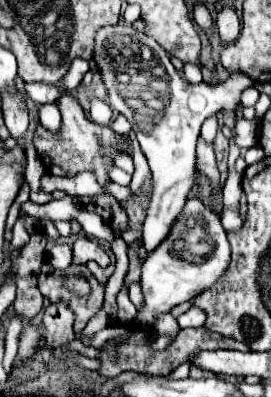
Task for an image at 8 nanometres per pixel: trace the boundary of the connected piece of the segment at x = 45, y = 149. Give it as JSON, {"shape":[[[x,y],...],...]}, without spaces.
{"shape":[[[63,95],[63,99],[59,99],[59,111],[63,115],[61,135],[53,135],[51,131],[47,131],[41,125],[37,125],[37,129],[35,129],[33,143],[39,151],[39,157],[41,157],[43,165],[47,167],[47,171],[51,175],[61,175],[61,177],[73,177],[79,171],[91,169],[91,171],[97,173],[97,181],[101,185],[107,185],[109,183],[107,169],[113,165],[113,159],[109,155],[103,155],[101,149],[107,149],[107,151],[113,151],[113,153],[125,153],[125,151],[119,149],[119,145],[123,143],[121,135],[117,135],[111,127],[103,127],[103,125],[95,127],[95,123],[85,119],[83,109],[77,99],[70,95]]]}

